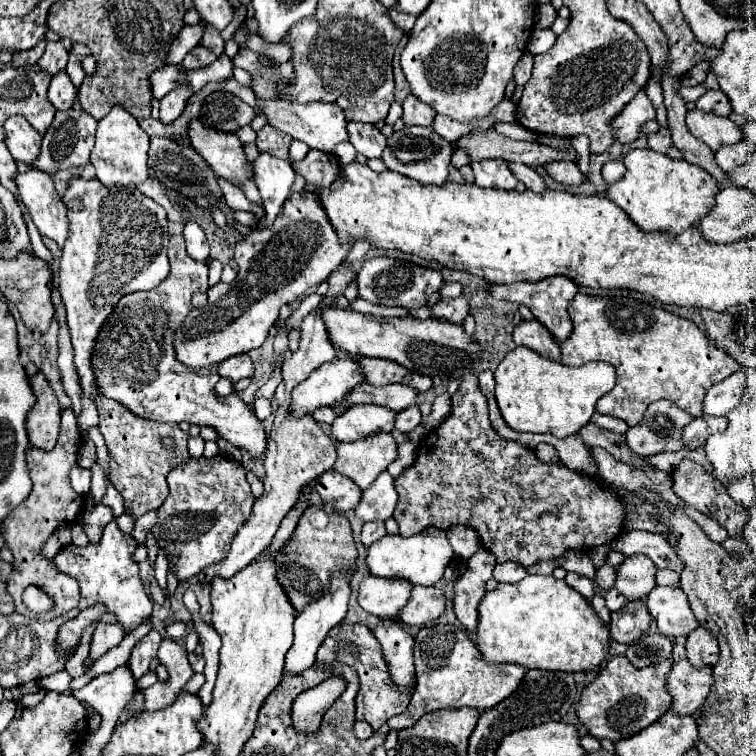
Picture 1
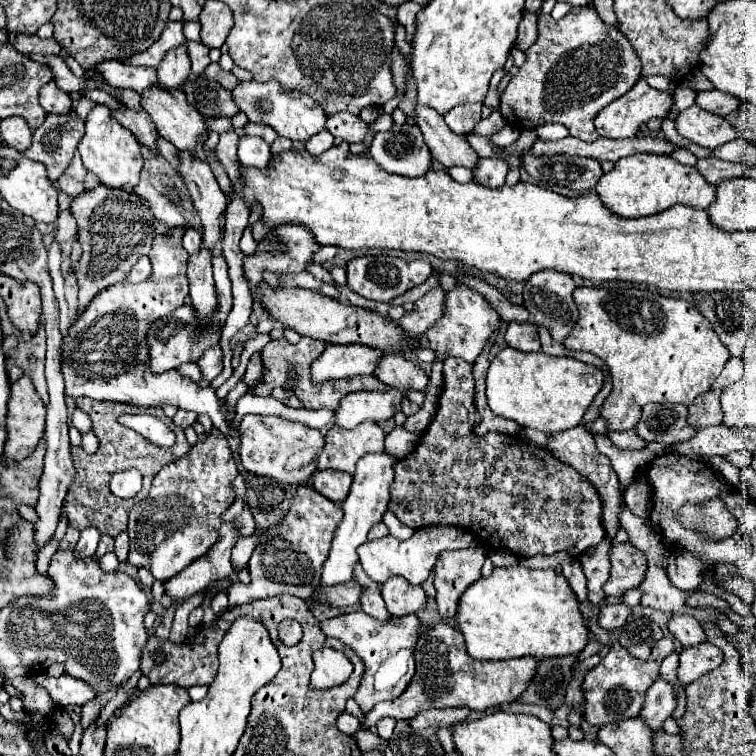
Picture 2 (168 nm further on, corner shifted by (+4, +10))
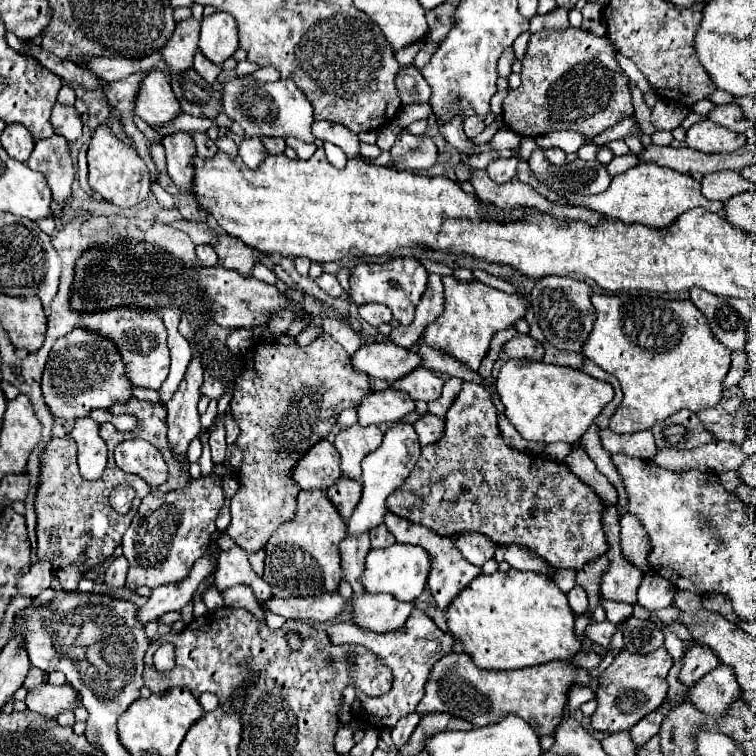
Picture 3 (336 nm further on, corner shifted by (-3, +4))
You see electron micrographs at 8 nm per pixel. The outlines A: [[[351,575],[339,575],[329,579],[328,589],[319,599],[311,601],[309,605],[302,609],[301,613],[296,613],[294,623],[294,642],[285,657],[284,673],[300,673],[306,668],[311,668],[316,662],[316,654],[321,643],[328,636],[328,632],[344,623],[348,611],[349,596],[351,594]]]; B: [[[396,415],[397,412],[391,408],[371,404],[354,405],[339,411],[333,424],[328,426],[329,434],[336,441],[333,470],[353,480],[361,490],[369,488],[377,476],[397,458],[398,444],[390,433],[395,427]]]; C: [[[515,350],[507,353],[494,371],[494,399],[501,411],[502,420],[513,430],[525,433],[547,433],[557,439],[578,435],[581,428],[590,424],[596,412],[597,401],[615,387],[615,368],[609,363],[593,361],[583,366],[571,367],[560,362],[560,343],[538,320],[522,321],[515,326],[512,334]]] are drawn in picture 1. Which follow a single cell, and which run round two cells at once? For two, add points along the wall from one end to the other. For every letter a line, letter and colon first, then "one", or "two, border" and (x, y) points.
A: one
B: two, border (389, 433), (379, 432), (353, 441), (336, 442)
C: two, border (516, 347), (518, 345), (524, 346), (545, 358), (559, 361)

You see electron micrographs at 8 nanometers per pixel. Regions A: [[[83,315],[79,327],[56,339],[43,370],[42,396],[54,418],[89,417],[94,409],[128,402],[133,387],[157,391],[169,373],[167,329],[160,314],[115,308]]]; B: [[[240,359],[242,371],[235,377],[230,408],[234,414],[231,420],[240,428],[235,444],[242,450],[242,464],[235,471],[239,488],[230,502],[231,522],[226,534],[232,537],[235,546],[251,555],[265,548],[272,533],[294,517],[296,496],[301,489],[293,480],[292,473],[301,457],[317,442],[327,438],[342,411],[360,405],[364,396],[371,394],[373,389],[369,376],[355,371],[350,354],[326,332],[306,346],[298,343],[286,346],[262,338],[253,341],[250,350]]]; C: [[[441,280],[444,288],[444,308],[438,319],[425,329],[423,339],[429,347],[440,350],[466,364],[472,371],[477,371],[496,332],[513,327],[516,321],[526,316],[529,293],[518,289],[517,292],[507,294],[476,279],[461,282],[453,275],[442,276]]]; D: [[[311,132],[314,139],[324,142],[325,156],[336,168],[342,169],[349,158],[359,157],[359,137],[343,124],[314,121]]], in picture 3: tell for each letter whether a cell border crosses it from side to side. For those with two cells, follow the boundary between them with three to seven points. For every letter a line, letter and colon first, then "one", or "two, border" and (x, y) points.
A: two, border (79, 327), (106, 337), (114, 344), (132, 387)
B: one
C: one
D: two, border (324, 142), (334, 143), (348, 158)

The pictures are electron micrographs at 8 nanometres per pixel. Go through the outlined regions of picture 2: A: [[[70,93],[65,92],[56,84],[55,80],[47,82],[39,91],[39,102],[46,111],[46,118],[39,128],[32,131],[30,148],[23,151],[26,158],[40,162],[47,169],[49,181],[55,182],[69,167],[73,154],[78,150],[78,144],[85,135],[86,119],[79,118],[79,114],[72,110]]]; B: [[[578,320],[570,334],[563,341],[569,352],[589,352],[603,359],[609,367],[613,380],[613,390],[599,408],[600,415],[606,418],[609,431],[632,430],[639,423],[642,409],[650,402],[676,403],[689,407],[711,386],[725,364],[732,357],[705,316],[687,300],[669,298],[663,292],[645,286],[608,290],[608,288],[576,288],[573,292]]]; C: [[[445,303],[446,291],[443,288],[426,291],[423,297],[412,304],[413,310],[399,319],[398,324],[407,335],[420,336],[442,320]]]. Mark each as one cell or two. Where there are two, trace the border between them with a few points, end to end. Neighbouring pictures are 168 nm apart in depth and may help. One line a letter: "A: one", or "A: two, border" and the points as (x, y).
A: two, border (71, 108), (66, 113), (46, 113)
B: one
C: one

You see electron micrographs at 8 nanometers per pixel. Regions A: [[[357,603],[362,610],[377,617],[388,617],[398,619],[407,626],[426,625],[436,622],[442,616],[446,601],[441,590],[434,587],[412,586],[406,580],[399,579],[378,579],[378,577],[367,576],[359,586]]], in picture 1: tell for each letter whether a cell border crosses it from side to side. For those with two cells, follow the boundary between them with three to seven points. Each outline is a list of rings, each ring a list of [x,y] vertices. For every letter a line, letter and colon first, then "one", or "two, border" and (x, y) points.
A: two, border (414, 587), (410, 590), (408, 598), (397, 613), (397, 617)

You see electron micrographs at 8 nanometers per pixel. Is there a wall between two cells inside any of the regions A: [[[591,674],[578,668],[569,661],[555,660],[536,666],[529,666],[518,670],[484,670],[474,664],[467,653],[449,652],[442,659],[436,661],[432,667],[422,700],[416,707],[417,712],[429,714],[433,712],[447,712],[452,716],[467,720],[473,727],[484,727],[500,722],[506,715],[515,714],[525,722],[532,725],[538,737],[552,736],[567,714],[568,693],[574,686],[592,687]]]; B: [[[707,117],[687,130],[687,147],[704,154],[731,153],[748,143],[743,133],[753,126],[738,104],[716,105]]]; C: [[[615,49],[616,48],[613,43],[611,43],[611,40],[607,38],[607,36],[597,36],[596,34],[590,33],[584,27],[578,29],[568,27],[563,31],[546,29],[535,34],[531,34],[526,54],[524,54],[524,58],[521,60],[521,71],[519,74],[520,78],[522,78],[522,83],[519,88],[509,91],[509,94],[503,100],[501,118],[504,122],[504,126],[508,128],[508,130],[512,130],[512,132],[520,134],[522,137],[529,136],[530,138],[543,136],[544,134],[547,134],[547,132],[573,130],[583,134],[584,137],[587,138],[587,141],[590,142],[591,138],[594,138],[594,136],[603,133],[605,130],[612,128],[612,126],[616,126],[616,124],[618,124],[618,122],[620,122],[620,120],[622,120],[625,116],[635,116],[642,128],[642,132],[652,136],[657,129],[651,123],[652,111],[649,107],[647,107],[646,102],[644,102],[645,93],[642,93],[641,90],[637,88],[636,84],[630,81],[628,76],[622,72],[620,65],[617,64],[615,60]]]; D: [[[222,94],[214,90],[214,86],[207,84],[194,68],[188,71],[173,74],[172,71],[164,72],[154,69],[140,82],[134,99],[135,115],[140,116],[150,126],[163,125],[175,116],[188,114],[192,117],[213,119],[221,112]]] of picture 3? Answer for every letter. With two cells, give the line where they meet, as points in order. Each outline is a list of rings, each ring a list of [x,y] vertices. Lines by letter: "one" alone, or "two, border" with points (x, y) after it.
A: one
B: two, border (707, 119), (710, 118), (724, 128), (742, 133)
C: two, border (629, 80), (628, 86), (631, 94), (631, 105), (634, 109), (633, 115)
D: two, border (168, 72), (171, 92), (176, 97), (182, 112)

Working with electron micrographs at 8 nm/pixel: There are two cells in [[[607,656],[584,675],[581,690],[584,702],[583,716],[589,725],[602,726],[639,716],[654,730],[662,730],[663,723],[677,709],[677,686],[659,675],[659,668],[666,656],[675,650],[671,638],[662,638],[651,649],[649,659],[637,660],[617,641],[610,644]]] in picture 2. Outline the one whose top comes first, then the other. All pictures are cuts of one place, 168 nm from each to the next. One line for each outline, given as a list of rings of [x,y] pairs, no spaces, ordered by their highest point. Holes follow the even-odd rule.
[[[664,637],[651,649],[649,659],[641,661],[629,654],[629,651],[617,641],[610,645],[607,656],[584,675],[583,684],[581,684],[584,696],[582,718],[589,725],[597,728],[639,716],[645,703],[647,689],[656,682],[657,675],[660,674],[661,663],[675,650],[673,640]]]
[[[661,675],[647,689],[645,703],[639,717],[654,730],[662,730],[663,723],[677,709],[677,686]]]

